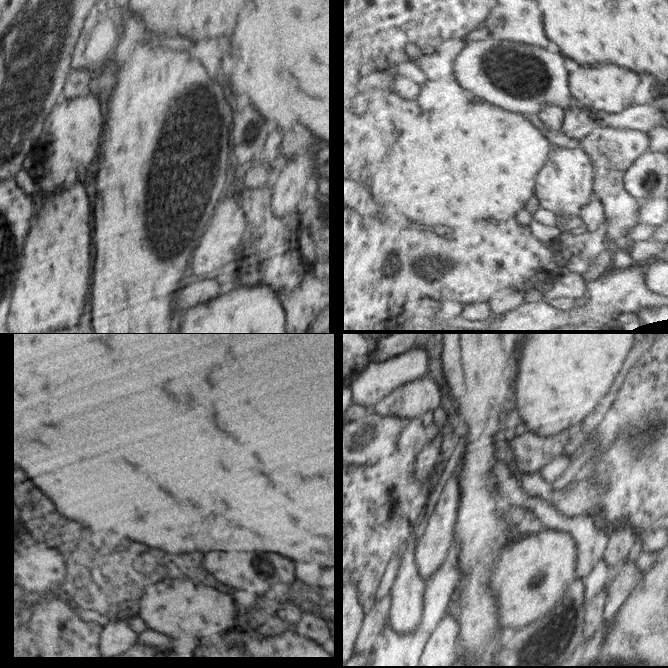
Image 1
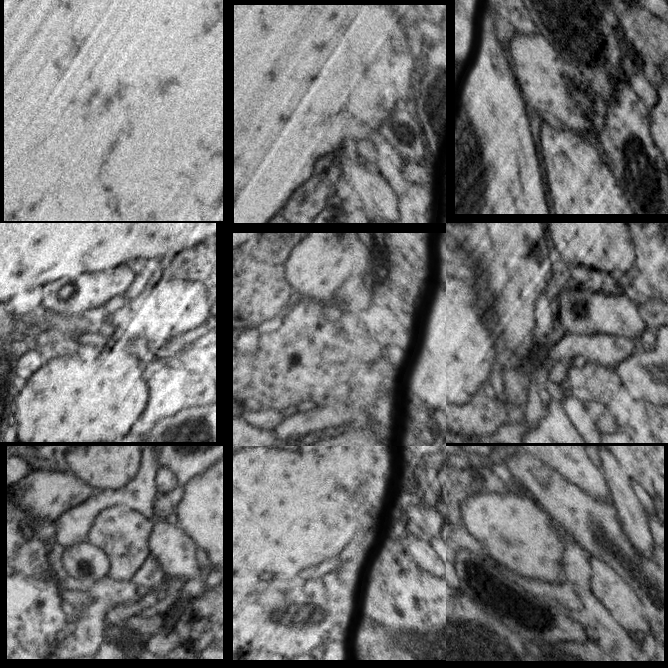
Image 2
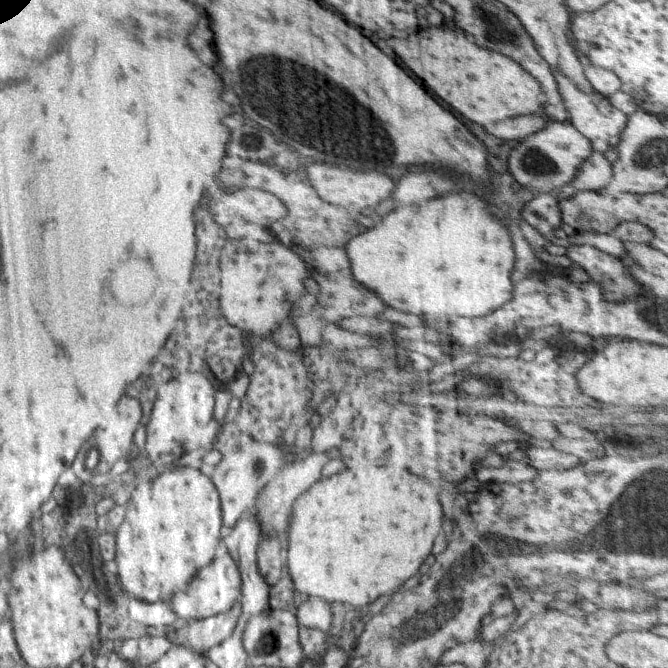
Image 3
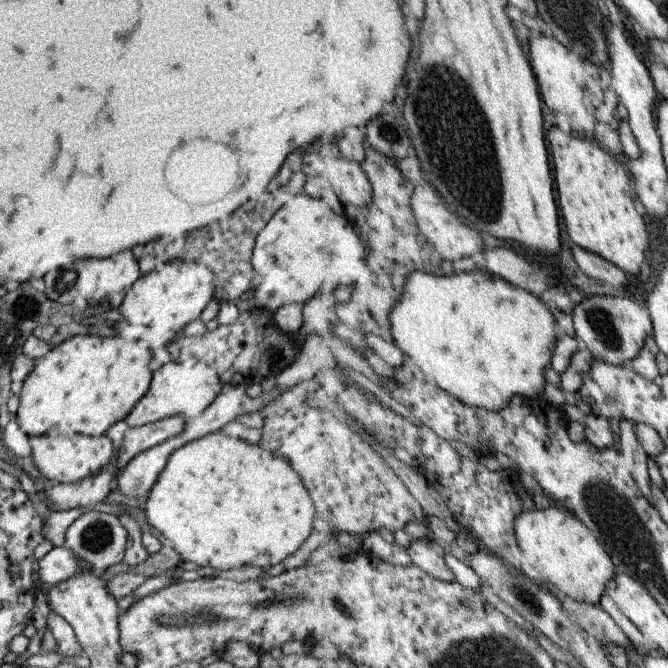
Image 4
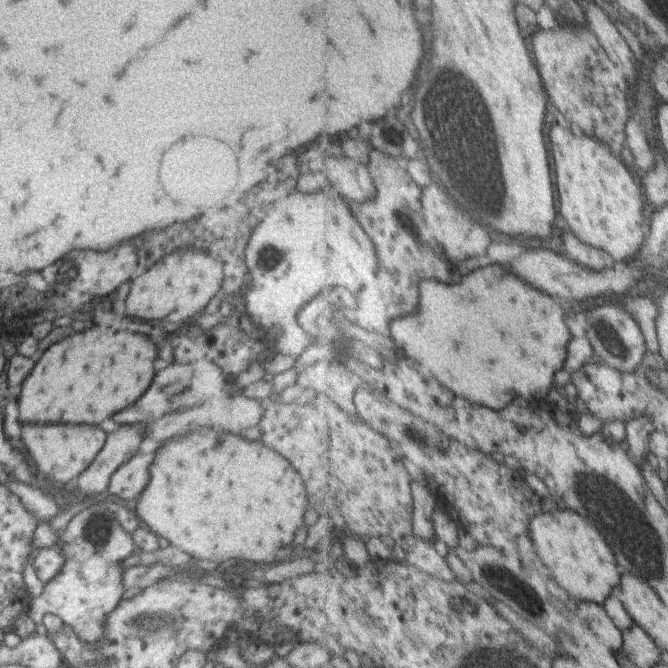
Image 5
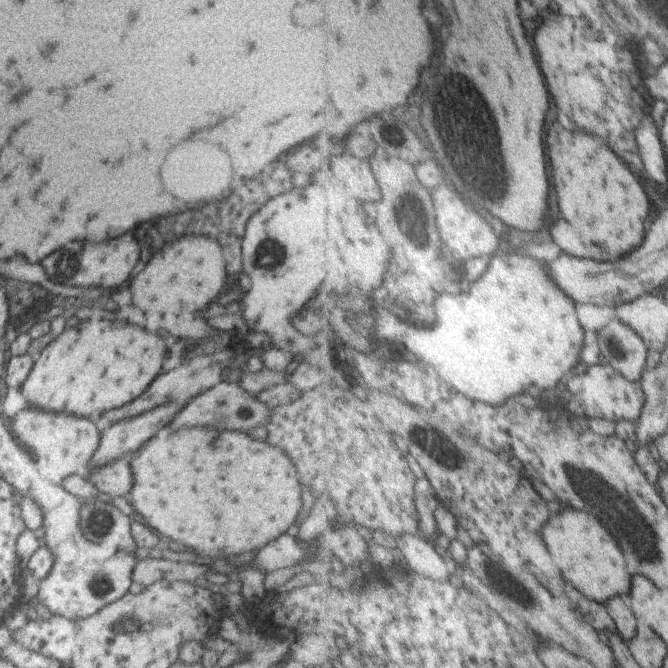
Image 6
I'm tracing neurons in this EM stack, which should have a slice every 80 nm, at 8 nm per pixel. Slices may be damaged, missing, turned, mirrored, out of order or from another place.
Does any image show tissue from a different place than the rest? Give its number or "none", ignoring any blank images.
none

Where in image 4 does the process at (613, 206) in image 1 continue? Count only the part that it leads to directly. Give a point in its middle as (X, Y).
(97, 539)

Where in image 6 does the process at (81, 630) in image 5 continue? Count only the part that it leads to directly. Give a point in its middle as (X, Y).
(83, 578)

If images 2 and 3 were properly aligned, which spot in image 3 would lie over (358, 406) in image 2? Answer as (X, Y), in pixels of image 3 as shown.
(362, 384)

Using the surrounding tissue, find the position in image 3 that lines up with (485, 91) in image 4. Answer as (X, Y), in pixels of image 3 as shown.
(309, 49)

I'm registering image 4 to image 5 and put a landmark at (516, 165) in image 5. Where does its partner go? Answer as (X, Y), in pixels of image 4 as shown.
(516, 165)

